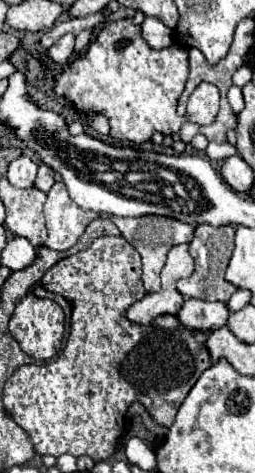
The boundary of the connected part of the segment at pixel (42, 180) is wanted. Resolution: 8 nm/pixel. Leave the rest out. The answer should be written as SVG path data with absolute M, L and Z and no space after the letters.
M40 165L38 169L38 177L36 177L36 183L34 183L40 191L48 191L52 185L54 185L54 171L48 167L48 165Z

